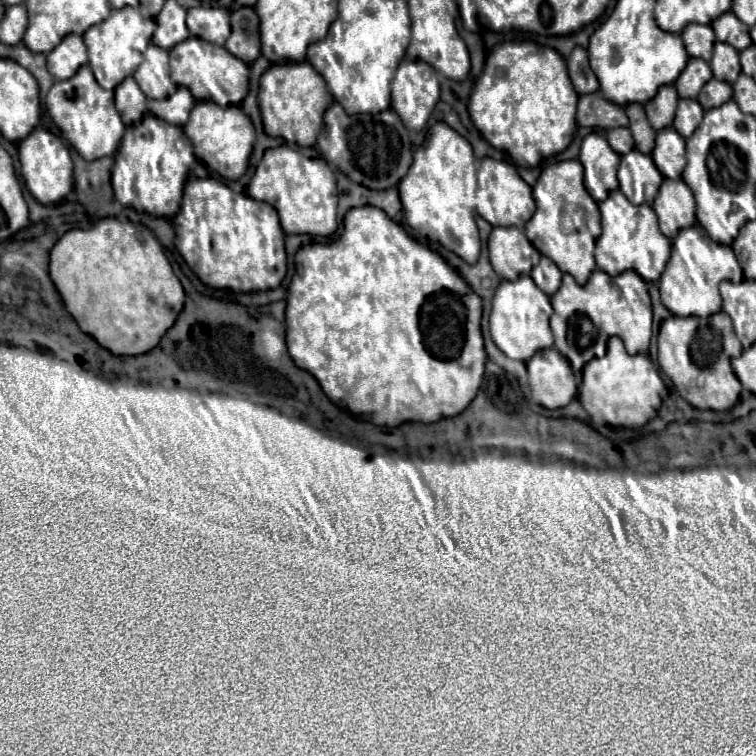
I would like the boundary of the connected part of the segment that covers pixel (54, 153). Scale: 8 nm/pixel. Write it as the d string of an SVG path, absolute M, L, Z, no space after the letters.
M37 127L37 129L31 131L29 137L25 137L19 143L19 161L21 161L21 175L25 177L27 189L31 191L31 195L39 203L43 203L43 205L57 203L73 191L73 161L71 161L71 155L69 155L67 147L61 143L61 139L53 133L49 133L47 129Z

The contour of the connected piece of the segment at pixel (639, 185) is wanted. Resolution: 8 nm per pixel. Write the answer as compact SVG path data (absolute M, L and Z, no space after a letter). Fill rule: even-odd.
M633 149L629 155L621 157L619 165L619 189L633 205L651 205L657 187L661 187L663 175L657 171L651 155Z

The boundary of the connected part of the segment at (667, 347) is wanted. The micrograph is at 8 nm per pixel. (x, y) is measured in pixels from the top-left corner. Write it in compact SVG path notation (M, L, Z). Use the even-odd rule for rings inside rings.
M717 313L717 349L709 349L709 347L705 349L705 341L703 341L703 349L691 349L691 341L693 341L697 331L699 331L699 319L697 317L677 317L677 315L671 315L669 319L665 319L661 323L657 337L660 369L673 381L677 393L685 401L689 401L693 407L697 407L697 409L713 409L713 411L729 411L737 403L739 393L741 393L741 383L735 377L735 373L731 369L731 363L729 363L731 357L741 355L741 343L737 341L737 337L733 337L731 341L729 341L729 337L723 339L723 335L735 335L733 333L733 325L731 325L731 321L729 321L729 317L725 313Z

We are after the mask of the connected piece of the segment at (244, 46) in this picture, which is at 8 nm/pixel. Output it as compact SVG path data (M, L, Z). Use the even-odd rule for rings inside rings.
M241 7L231 13L231 35L225 41L225 47L247 65L261 55L259 17L253 7Z

